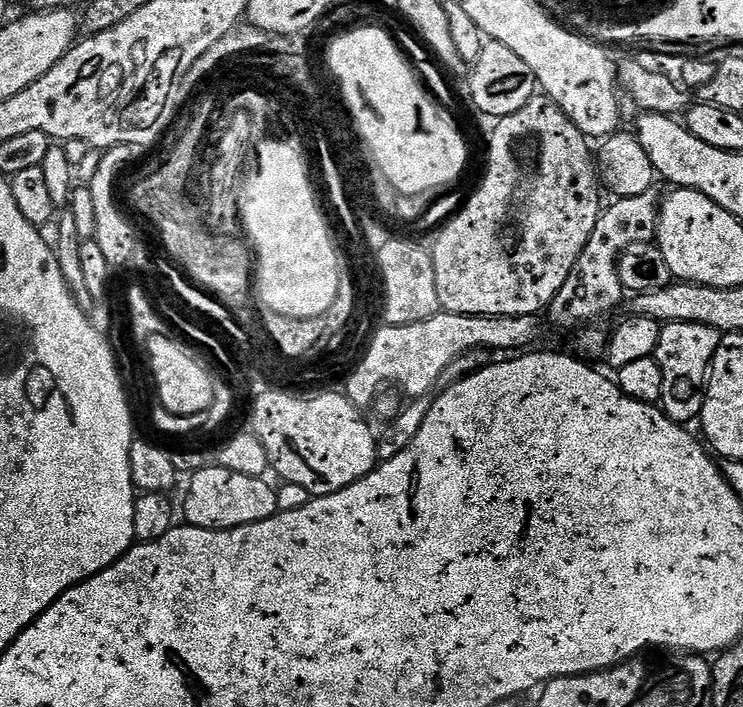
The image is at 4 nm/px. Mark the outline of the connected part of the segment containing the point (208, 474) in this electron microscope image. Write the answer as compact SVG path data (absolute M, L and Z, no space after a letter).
M219 466L197 468L191 473L192 481L188 484L188 493L184 496L184 516L193 528L206 530L226 530L246 526L254 522L262 522L275 516L275 487L267 484L267 479L250 474L234 474L234 470L226 470Z

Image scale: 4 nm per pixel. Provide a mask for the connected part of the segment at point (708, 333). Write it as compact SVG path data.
M664 324L660 330L658 346L654 358L662 370L662 394L659 407L671 418L675 424L687 425L688 420L695 421L704 405L704 390L708 383L708 374L714 354L720 345L722 333L717 328L702 326L701 324Z

